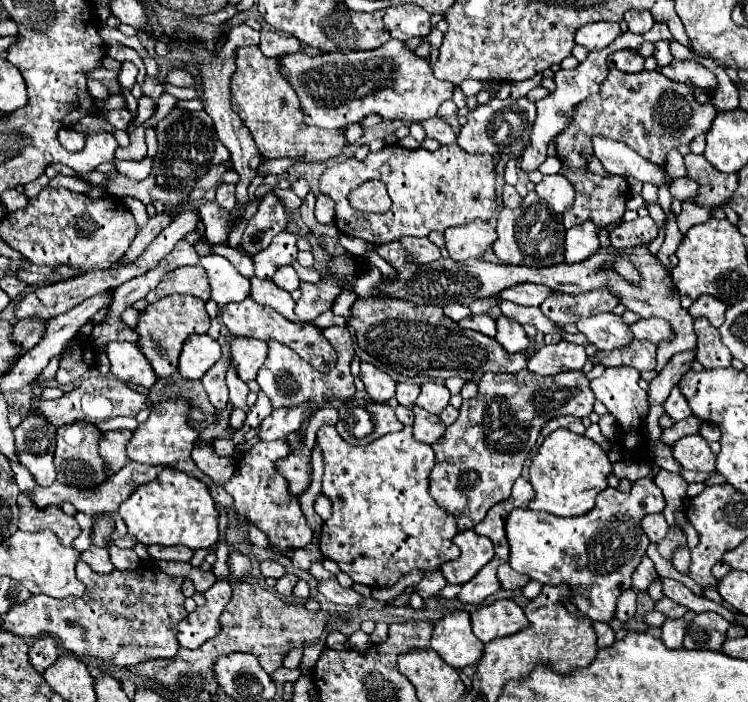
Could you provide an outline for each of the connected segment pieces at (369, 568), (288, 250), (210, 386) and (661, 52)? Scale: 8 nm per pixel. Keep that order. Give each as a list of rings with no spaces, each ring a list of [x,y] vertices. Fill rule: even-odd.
[[[327,425],[317,433],[317,445],[325,459],[323,495],[327,495],[333,503],[333,515],[321,529],[319,549],[355,583],[367,587],[393,587],[409,571],[431,571],[439,569],[445,561],[457,559],[461,553],[453,543],[457,523],[453,515],[447,515],[447,511],[441,509],[429,495],[429,473],[435,465],[435,453],[429,445],[415,441],[409,425],[405,425],[403,431],[383,435],[365,447],[349,445],[339,437],[335,427]]]
[[[283,231],[273,237],[271,245],[263,251],[259,251],[253,261],[255,261],[255,277],[259,279],[271,279],[281,267],[293,265],[297,259],[297,237]]]
[[[225,353],[209,371],[207,375],[203,375],[201,383],[209,395],[209,401],[213,403],[213,407],[217,411],[223,411],[225,405],[229,403],[229,393],[227,393],[227,385],[225,385],[225,371],[229,365],[229,355]]]
[[[657,41],[657,43],[655,43],[655,53],[653,53],[653,55],[657,57],[659,67],[669,65],[669,61],[673,59],[673,57],[671,57],[671,49],[669,49],[669,41]]]

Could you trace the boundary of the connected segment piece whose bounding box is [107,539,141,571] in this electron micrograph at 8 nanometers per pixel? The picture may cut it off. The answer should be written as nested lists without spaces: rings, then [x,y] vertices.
[[[113,539],[107,543],[107,549],[109,549],[109,553],[111,553],[111,563],[113,563],[119,571],[135,569],[135,567],[141,563],[139,557],[135,555],[135,551],[131,553],[131,551],[127,551],[127,549],[115,547],[115,541],[113,541]]]

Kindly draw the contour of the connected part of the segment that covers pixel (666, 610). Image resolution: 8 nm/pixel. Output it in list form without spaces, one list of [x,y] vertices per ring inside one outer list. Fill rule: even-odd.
[[[663,597],[661,601],[655,601],[655,611],[661,611],[667,619],[679,619],[679,617],[683,617],[689,609],[683,607],[683,605],[679,605],[679,603],[675,603],[675,601],[669,599],[669,597]]]

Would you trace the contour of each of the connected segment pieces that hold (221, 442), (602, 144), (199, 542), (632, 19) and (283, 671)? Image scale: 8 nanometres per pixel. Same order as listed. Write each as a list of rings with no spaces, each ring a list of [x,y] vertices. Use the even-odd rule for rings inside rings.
[[[215,439],[213,449],[215,449],[215,455],[219,457],[231,457],[235,451],[235,445],[229,439]]]
[[[593,137],[593,151],[603,167],[613,175],[635,177],[641,183],[651,183],[657,187],[673,183],[673,177],[667,173],[665,167],[649,163],[621,141]]]
[[[165,469],[155,481],[137,487],[131,497],[119,505],[119,515],[127,525],[127,533],[143,545],[185,545],[189,549],[209,549],[219,539],[219,513],[205,483],[177,469]]]
[[[627,11],[625,21],[629,25],[629,31],[639,33],[639,35],[647,33],[655,23],[655,19],[653,19],[653,15],[649,11]]]
[[[279,667],[275,673],[271,673],[271,679],[275,683],[285,683],[285,681],[295,681],[299,677],[299,669],[287,669],[287,667]]]

